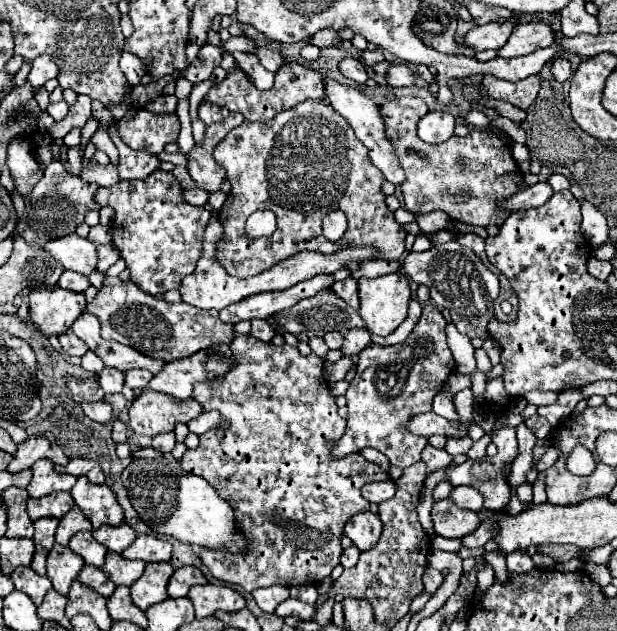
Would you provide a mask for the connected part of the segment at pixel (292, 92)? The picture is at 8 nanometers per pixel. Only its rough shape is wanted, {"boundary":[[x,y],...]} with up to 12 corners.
{"boundary":[[282,62],[270,90],[236,64],[204,102],[268,122],[326,98],[320,72]]}

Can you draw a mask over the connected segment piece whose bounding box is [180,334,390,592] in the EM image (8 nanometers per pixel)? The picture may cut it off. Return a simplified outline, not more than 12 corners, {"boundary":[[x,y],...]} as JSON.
{"boundary":[[246,334],[194,400],[228,426],[184,472],[248,548],[200,548],[246,592],[340,564],[366,482],[322,358]]}

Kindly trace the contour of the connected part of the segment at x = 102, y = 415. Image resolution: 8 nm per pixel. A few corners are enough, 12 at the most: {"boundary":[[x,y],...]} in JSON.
{"boundary":[[104,400],[84,402],[82,410],[100,424],[110,422],[112,406]]}

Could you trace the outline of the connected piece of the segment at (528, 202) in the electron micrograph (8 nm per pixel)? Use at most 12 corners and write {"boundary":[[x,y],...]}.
{"boundary":[[548,182],[524,188],[512,198],[500,200],[498,208],[518,212],[542,206],[552,188]]}

